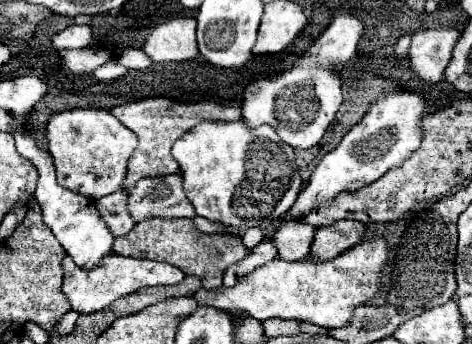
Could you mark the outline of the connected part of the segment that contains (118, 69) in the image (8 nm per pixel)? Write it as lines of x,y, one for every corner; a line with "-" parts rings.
109,60
109,62
103,64
101,68
97,68
97,70
93,72
93,76
95,76
97,80
115,80
115,78
123,76
125,72
127,72
125,66
121,66
117,60

